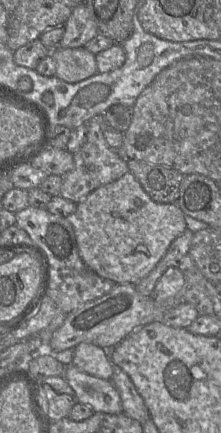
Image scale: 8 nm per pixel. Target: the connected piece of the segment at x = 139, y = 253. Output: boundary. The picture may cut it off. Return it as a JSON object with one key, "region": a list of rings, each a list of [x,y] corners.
{"region":[[[130,171],[120,179],[95,189],[77,204],[76,211],[66,219],[73,227],[84,264],[101,278],[116,284],[137,285],[164,257],[171,243],[187,230],[185,214],[180,207],[176,203],[153,201]]]}

